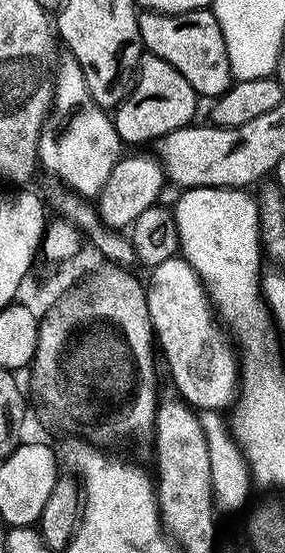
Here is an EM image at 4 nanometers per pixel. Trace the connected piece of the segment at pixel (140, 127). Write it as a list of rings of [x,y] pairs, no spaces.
[[[142,55],[139,71],[136,73],[133,87],[125,95],[123,103],[118,104],[112,113],[113,125],[119,134],[122,145],[145,144],[155,142],[160,136],[171,134],[171,130],[190,127],[194,123],[199,97],[196,90],[163,58]]]

